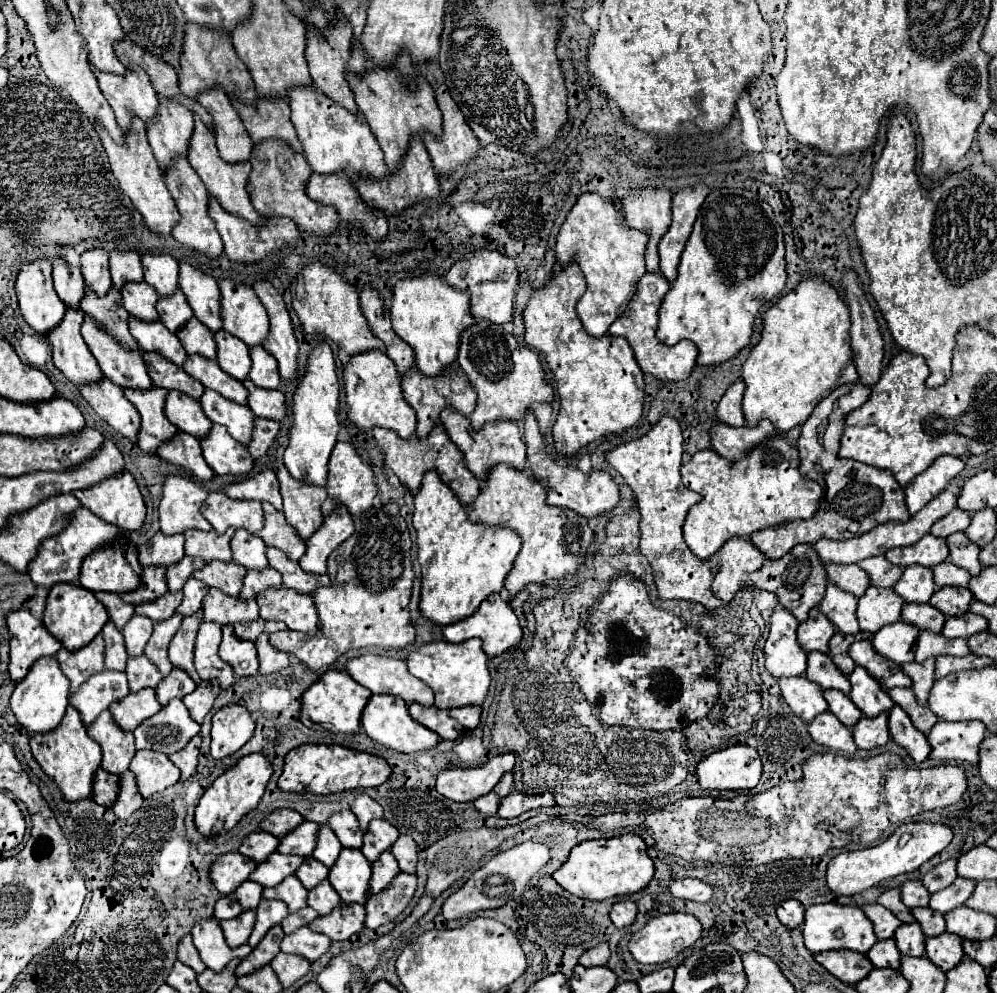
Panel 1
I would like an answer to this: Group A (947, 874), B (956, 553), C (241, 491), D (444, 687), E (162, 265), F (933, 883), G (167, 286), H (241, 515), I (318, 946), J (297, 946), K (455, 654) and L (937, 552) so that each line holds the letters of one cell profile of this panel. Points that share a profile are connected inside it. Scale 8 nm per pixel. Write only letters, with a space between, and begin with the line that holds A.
A F
B
C
D K
E G
H
I J
L

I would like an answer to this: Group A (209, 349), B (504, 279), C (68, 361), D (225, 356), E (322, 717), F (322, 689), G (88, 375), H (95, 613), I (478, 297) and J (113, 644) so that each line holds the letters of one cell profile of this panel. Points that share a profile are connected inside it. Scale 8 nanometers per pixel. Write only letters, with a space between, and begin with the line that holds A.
A
B I
C G
D
E F
H
J

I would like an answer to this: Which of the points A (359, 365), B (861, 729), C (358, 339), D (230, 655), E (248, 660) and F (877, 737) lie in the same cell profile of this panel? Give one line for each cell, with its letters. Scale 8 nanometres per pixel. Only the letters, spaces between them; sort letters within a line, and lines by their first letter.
A
B F
C
D E

